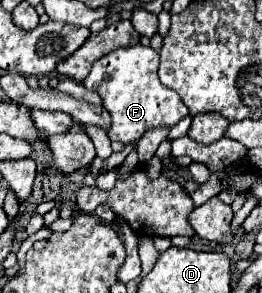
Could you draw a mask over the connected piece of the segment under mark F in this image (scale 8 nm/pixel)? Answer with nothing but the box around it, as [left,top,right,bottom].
[81,43,189,145]

